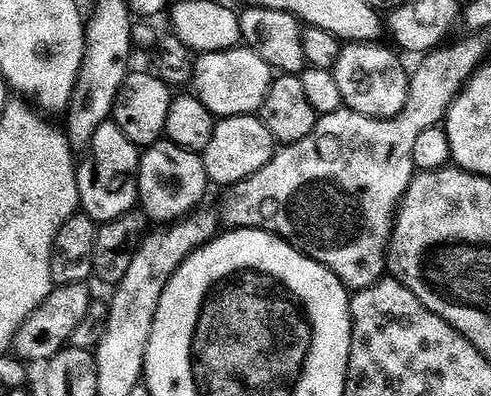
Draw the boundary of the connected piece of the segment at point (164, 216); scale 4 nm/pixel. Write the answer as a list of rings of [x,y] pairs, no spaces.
[[[162,140],[154,142],[140,155],[137,167],[137,196],[140,209],[145,209],[145,214],[153,222],[165,222],[163,224],[174,224],[180,222],[186,216],[192,215],[197,210],[196,206],[205,198],[205,189],[210,189],[211,183],[205,163],[200,153],[184,150],[175,145],[174,142]]]

